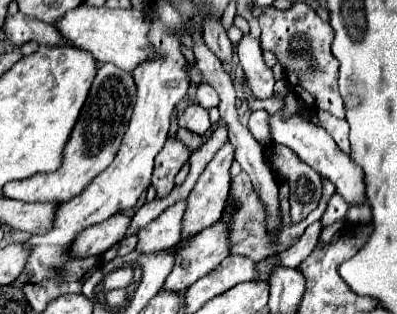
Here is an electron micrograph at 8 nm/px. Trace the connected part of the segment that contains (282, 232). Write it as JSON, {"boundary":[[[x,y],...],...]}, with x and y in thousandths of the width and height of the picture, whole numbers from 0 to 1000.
{"boundary":[[[602,551],[597,564],[587,564],[582,570],[582,596],[577,596],[577,634],[572,634],[572,653],[567,653],[567,672],[562,672],[562,685],[577,678],[577,666],[587,666],[587,678],[597,672],[597,697],[587,685],[587,704],[577,717],[577,736],[582,736],[582,755],[577,755],[582,761],[582,812],[612,812],[612,818],[627,818],[632,831],[647,838],[647,831],[673,825],[688,806],[708,806],[708,799],[728,793],[763,748],[763,736],[788,704],[804,704],[804,691],[814,685],[814,672],[824,659],[829,627],[844,615],[834,576],[819,576],[819,564],[809,564],[809,570],[814,570],[809,640],[804,640],[798,666],[788,678],[778,678],[778,691],[763,697],[758,710],[733,710],[728,704],[728,615],[723,615],[723,583],[713,570],[698,570],[698,583],[703,583],[703,640],[708,640],[708,717],[698,723],[693,755],[683,755],[678,736],[673,736],[673,717],[668,717],[668,659],[657,653],[657,634],[647,627],[647,615],[642,615],[642,602],[637,602],[637,589],[627,576],[627,557],[622,551]]]}

